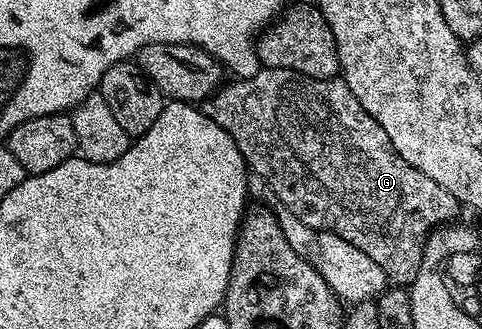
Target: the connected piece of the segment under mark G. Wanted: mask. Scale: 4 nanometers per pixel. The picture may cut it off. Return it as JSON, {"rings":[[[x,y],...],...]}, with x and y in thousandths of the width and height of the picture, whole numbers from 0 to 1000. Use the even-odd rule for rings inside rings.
{"rings":[[[544,204],[527,231],[481,249],[452,264],[423,307],[423,347],[479,407],[510,502],[550,544],[573,617],[595,626],[641,693],[693,705],[728,736],[728,748],[745,748],[761,784],[795,809],[817,866],[855,866],[894,696],[950,660],[944,653],[956,641],[942,593],[828,480],[795,383],[745,322],[745,298],[728,286],[714,243],[656,243],[618,231],[604,213]]]}

